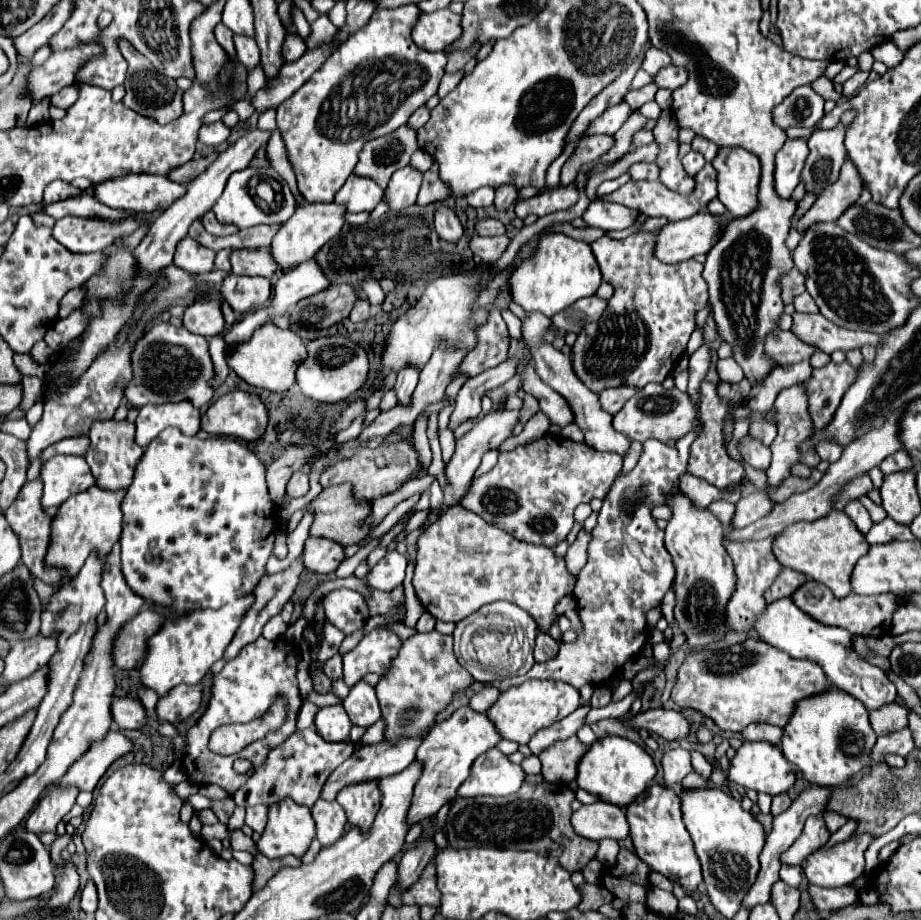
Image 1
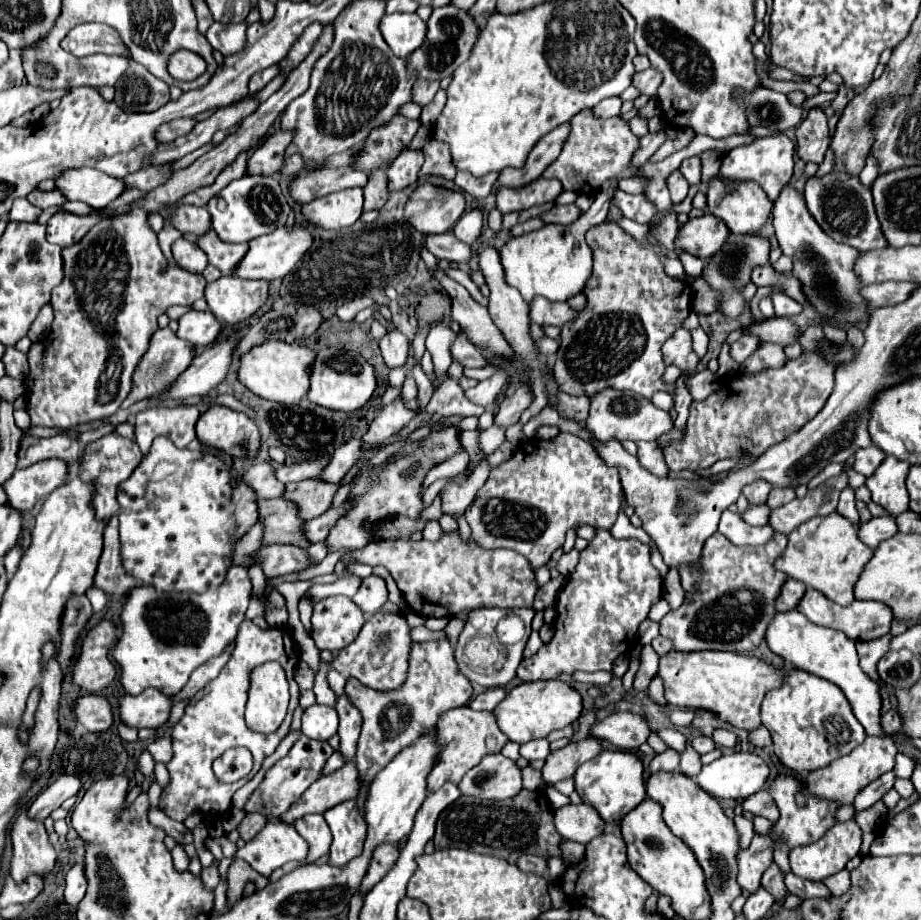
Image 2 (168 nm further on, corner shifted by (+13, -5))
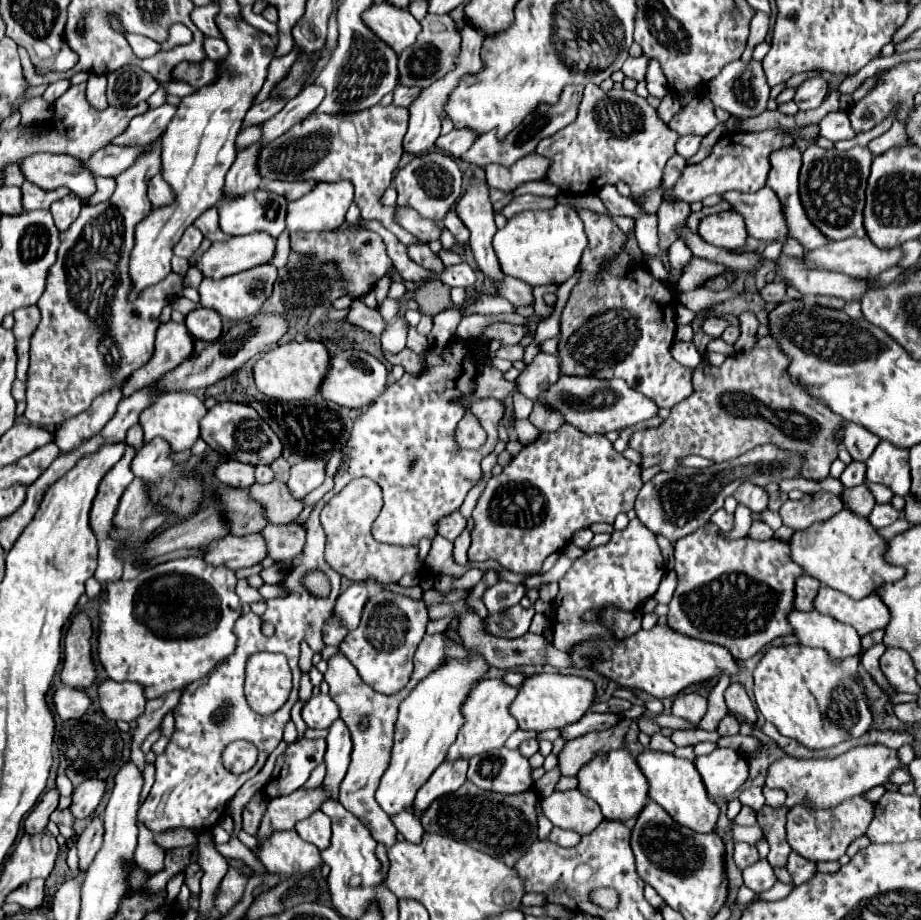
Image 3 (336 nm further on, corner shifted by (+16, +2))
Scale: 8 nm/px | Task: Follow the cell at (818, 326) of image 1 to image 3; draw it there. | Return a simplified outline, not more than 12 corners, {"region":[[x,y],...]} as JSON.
{"region":[[706,319],[702,331],[718,337],[728,327],[722,319]]}

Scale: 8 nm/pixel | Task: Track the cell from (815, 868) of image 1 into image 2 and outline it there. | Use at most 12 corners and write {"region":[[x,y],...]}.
{"region":[[855,820],[791,850],[791,872],[823,882],[861,846]]}

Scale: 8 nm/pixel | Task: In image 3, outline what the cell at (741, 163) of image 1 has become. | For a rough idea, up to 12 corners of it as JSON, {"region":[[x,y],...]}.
{"region":[[770,187],[722,195],[740,211],[748,235],[786,239],[788,227]]}

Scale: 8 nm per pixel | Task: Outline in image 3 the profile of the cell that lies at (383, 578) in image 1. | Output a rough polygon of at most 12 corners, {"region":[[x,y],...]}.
{"region":[[350,585],[340,593],[334,615],[344,629],[358,627],[366,585]]}

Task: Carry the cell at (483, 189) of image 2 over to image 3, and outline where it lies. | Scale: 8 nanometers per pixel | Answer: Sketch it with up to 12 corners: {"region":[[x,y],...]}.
{"region":[[564,87],[516,131],[480,135],[462,159],[510,167],[576,119],[584,87]]}

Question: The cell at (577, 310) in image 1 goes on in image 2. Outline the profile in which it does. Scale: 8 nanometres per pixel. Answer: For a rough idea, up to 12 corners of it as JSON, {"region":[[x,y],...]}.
{"region":[[535,298],[531,322],[557,328],[579,314],[567,302]]}

